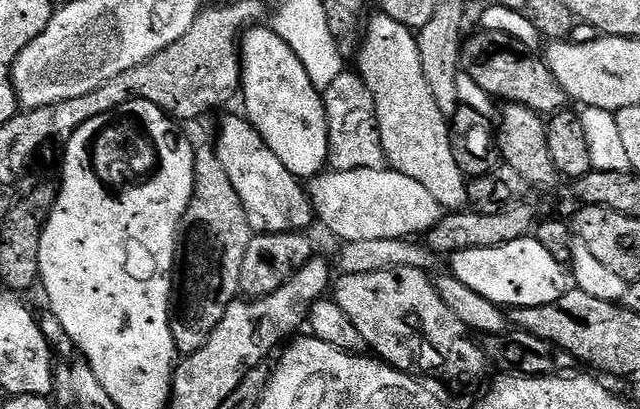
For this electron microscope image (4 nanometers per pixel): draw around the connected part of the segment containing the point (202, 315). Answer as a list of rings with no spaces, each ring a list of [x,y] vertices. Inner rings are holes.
[[[205,118],[192,120],[185,128],[186,135],[197,143],[195,189],[191,205],[179,223],[177,237],[177,276],[183,279],[183,288],[187,291],[187,296],[174,297],[171,318],[173,342],[180,357],[191,356],[205,346],[227,307],[240,295],[241,262],[245,262],[245,250],[249,250],[253,235],[247,211],[215,152],[208,122]]]

